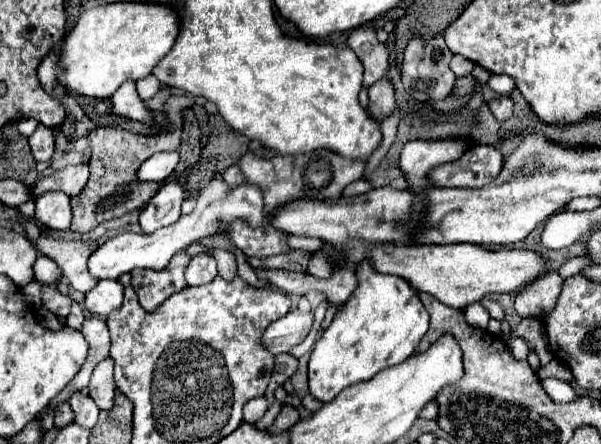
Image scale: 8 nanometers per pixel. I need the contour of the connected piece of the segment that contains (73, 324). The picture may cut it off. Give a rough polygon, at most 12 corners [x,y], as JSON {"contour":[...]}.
{"contour":[[74,302],[66,324],[74,330],[82,328],[84,312]]}

